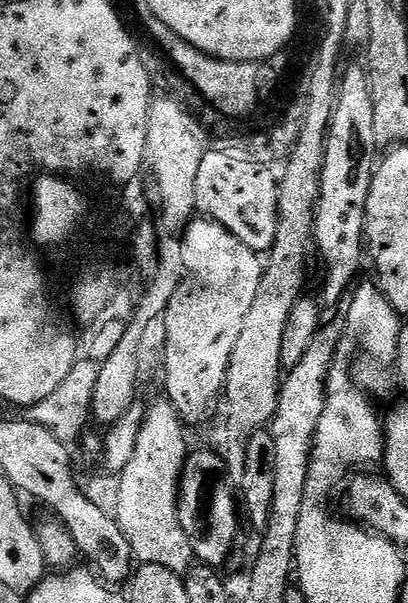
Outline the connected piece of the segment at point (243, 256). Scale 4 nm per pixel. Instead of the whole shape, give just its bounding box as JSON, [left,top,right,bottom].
[162,217,264,424]

